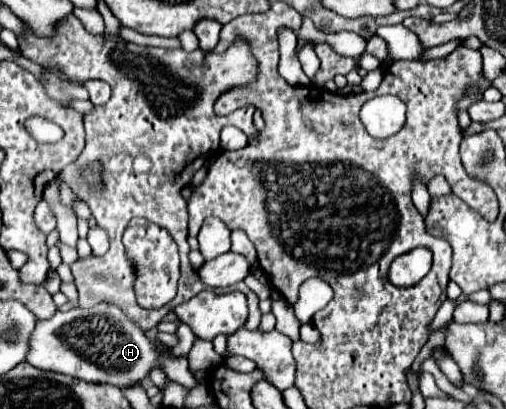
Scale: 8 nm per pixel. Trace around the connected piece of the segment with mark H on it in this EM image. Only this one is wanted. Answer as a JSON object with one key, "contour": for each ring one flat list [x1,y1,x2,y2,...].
{"contour":[[100,303,94,309,74,307,66,313,56,311,54,317,50,317,46,321,36,321,36,327,30,333,30,341,28,341,30,351,26,355,26,361,42,371,66,373,66,375,72,375,72,377,78,377,84,381,104,381,104,383,112,383,112,385,124,389,126,385,134,385,138,381,148,379,148,373,152,367,160,367,158,357,156,357,158,343,160,343,158,339,148,337,120,309,114,309,112,305]]}

